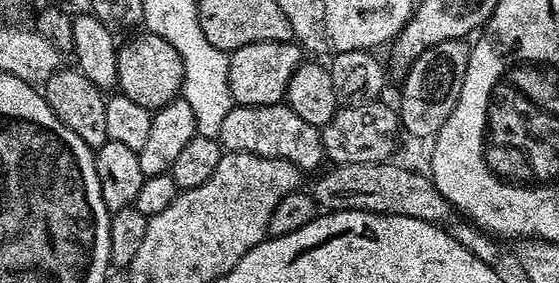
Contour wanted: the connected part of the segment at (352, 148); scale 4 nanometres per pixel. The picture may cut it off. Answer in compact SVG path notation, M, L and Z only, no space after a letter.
M386 101L366 103L363 107L339 107L338 112L321 127L322 153L331 164L385 163L391 158L400 136L397 110Z

